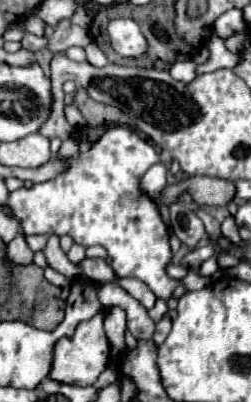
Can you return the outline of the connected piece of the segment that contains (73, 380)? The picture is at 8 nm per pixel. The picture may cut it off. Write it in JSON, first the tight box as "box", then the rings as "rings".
{"box":[50,310,110,386],"rings":[[[102,310],[92,320],[78,324],[76,332],[70,338],[64,336],[58,340],[58,344],[54,348],[54,366],[50,372],[52,380],[66,382],[72,386],[90,386],[106,370],[108,358],[110,358],[110,342],[106,338],[104,326],[102,326],[104,316],[106,316],[106,312]]]}

